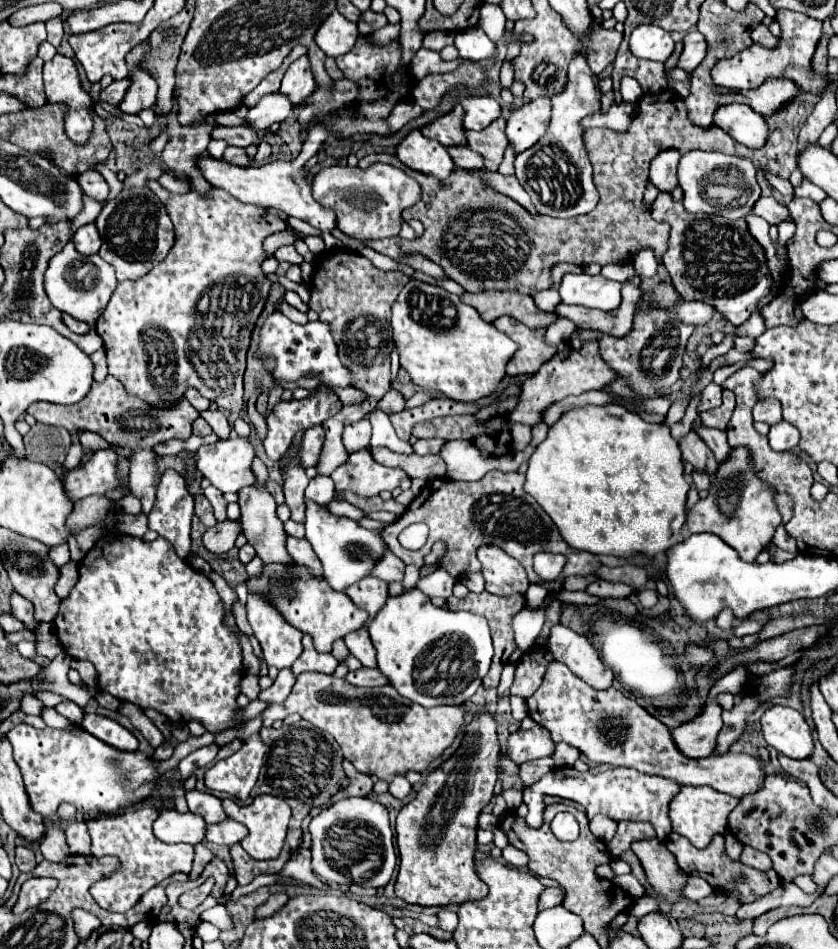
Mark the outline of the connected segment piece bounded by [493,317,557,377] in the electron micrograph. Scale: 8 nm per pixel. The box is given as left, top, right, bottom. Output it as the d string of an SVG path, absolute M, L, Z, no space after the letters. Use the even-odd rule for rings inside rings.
M499 317L493 321L493 325L499 331L507 333L519 345L515 359L511 359L511 363L507 365L507 375L511 375L511 377L535 375L539 371L539 367L557 353L557 347L545 343L547 327L531 329L513 317Z

